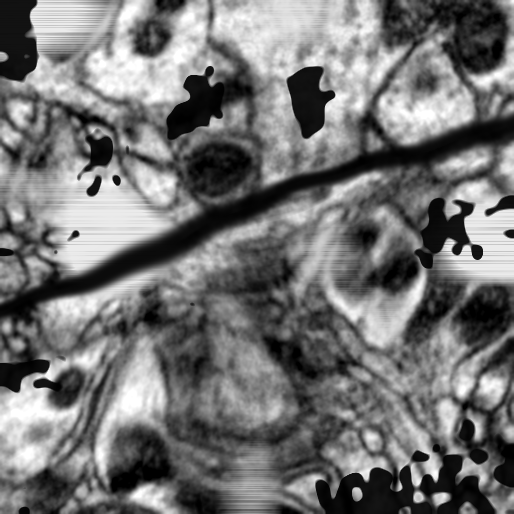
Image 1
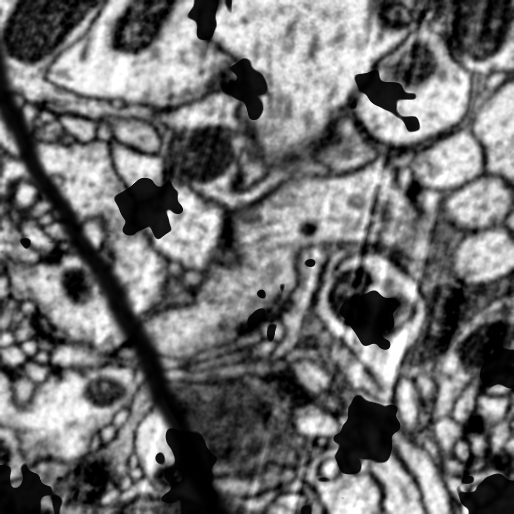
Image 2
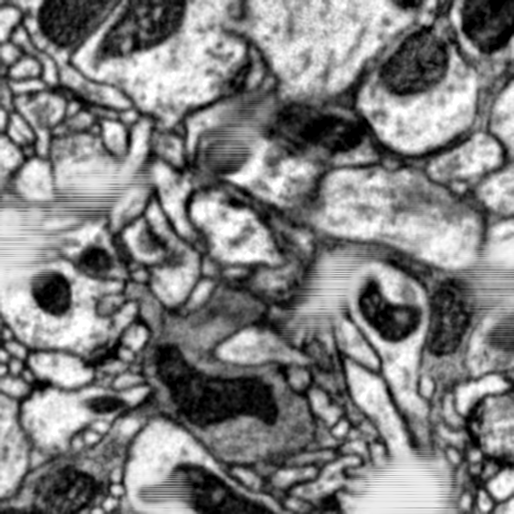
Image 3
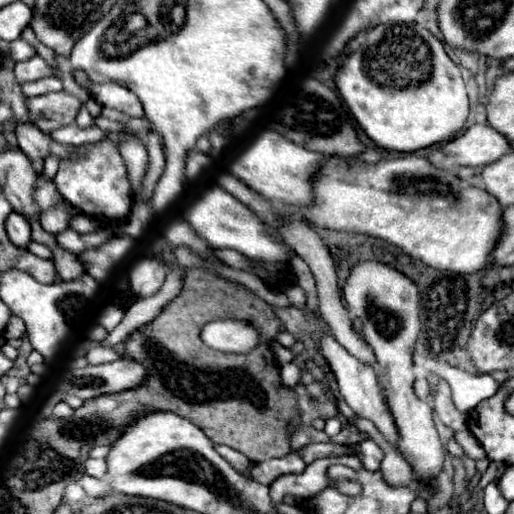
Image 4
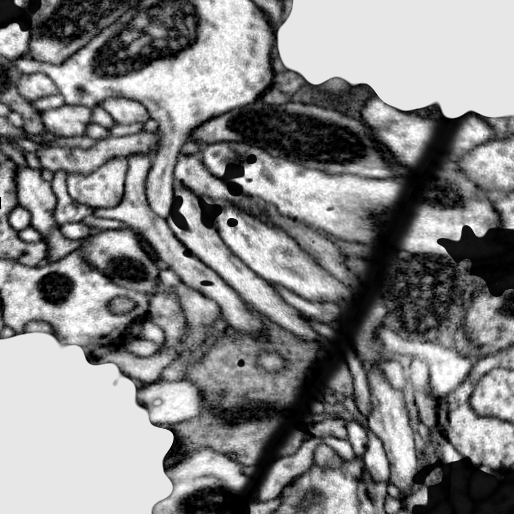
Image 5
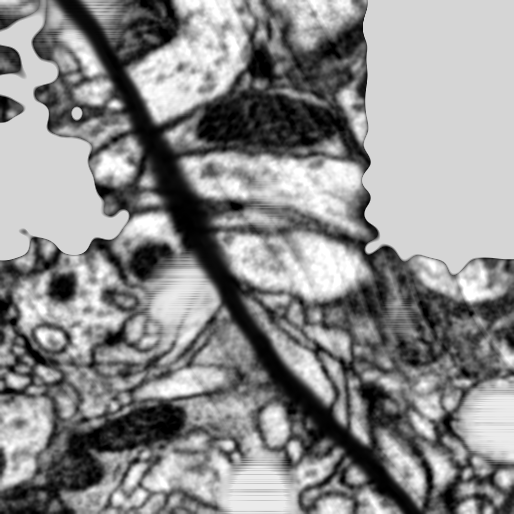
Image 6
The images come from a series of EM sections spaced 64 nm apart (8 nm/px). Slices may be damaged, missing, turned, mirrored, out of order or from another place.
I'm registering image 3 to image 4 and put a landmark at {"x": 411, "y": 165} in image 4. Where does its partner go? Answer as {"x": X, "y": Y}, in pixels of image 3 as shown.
{"x": 417, "y": 176}

